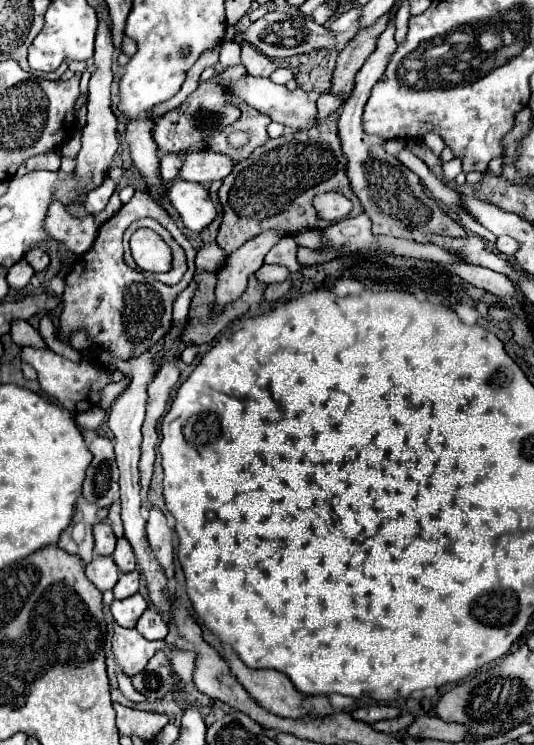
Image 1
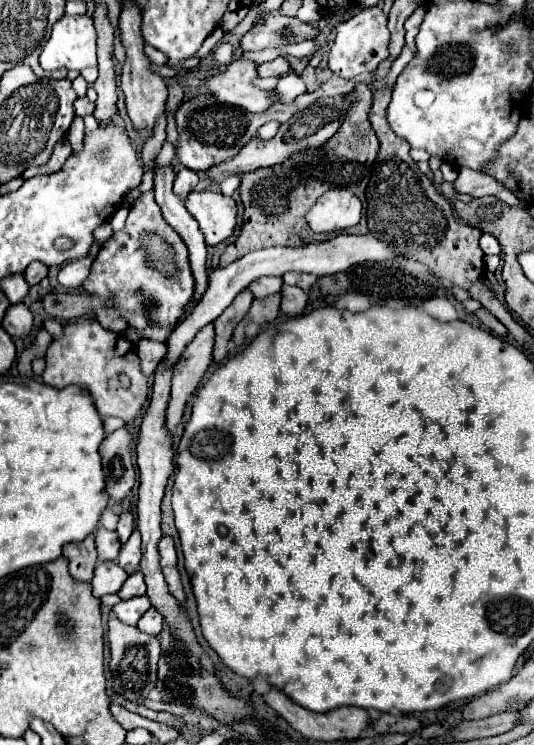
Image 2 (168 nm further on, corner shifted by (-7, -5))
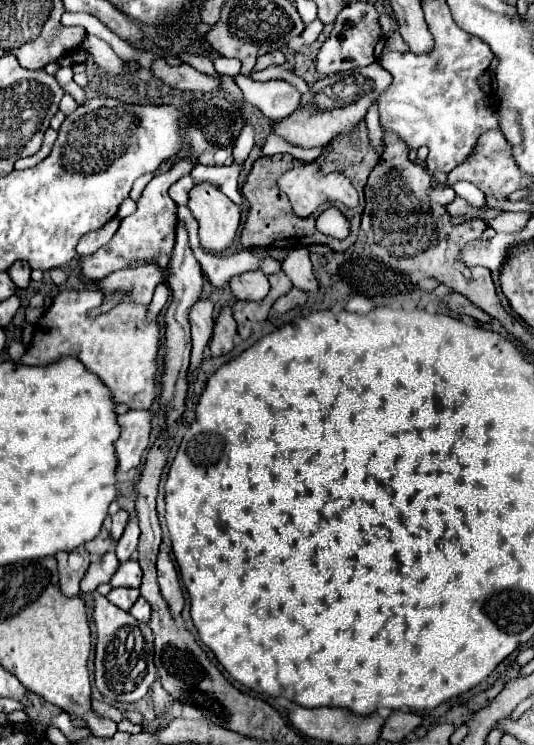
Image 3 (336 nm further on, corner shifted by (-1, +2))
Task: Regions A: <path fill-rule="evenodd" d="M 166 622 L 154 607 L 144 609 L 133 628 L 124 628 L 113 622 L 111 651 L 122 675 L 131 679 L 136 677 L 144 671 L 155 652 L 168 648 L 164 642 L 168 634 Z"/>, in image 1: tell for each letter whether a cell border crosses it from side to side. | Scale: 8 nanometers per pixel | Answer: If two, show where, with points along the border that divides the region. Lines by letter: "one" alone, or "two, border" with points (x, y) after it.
A: two, border (135, 626), (147, 639), (163, 640)

